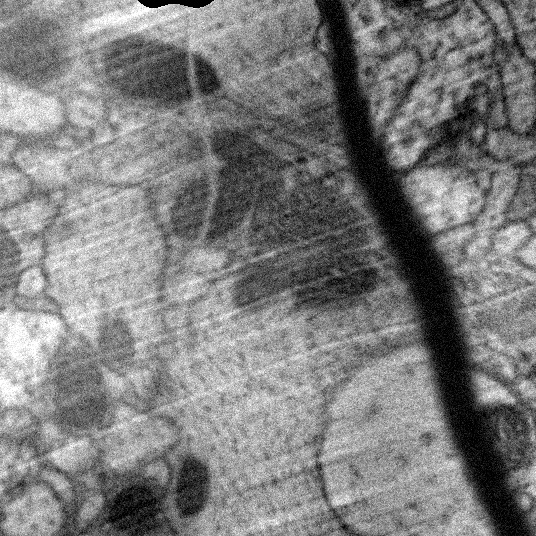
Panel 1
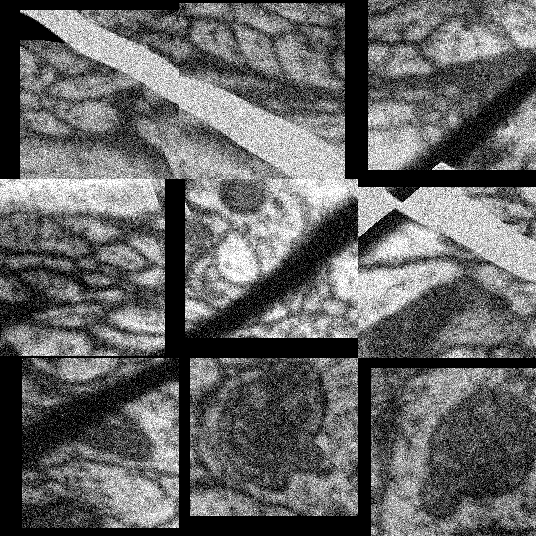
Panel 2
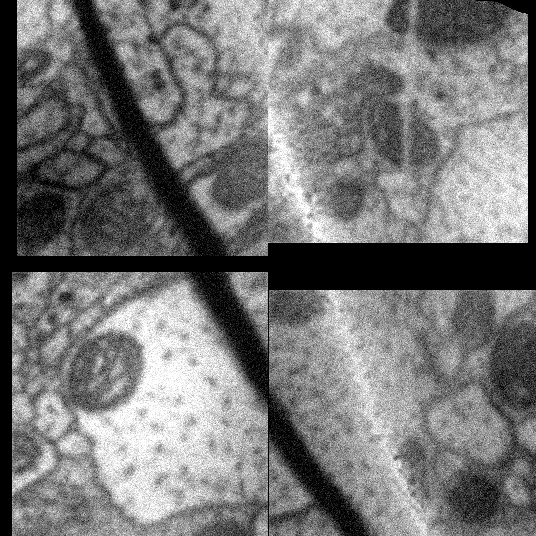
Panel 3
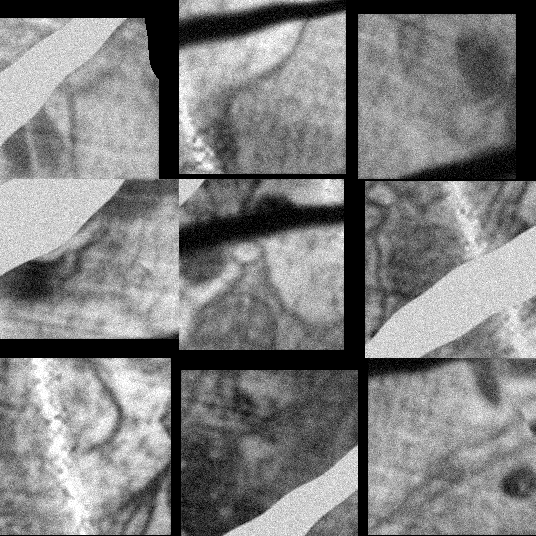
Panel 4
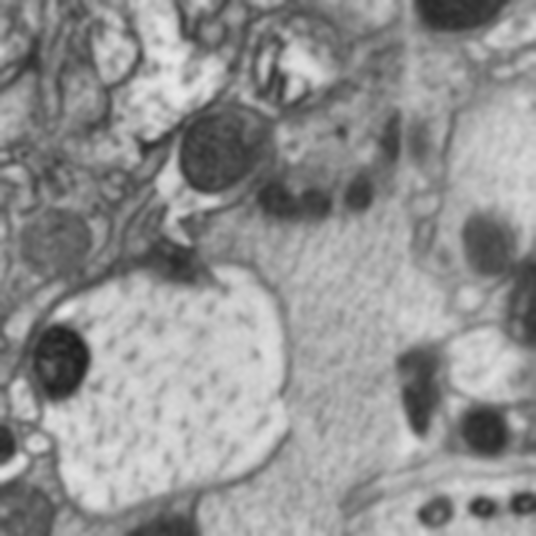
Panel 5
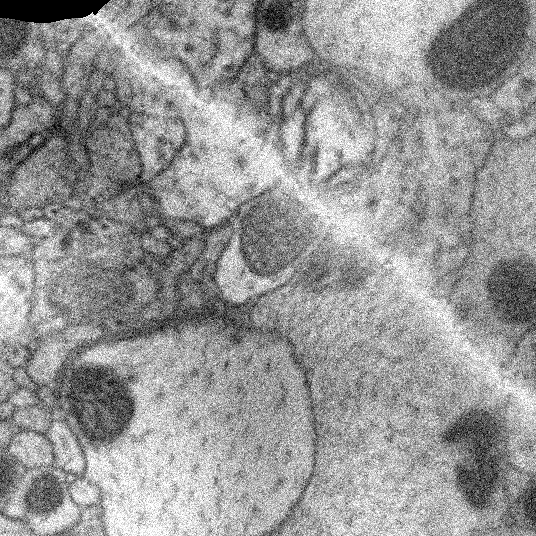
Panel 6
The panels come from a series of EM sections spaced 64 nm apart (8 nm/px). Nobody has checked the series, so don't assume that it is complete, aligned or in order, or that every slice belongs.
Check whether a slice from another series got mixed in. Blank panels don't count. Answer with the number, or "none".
2

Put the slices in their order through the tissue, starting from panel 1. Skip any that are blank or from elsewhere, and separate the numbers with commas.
1, 3, 4, 5, 6

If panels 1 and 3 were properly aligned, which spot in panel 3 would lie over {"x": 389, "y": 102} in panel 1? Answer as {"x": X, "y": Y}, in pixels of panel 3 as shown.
{"x": 188, "y": 72}

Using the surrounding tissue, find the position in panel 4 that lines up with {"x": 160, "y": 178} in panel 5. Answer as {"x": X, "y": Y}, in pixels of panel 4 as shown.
{"x": 531, "y": 189}

